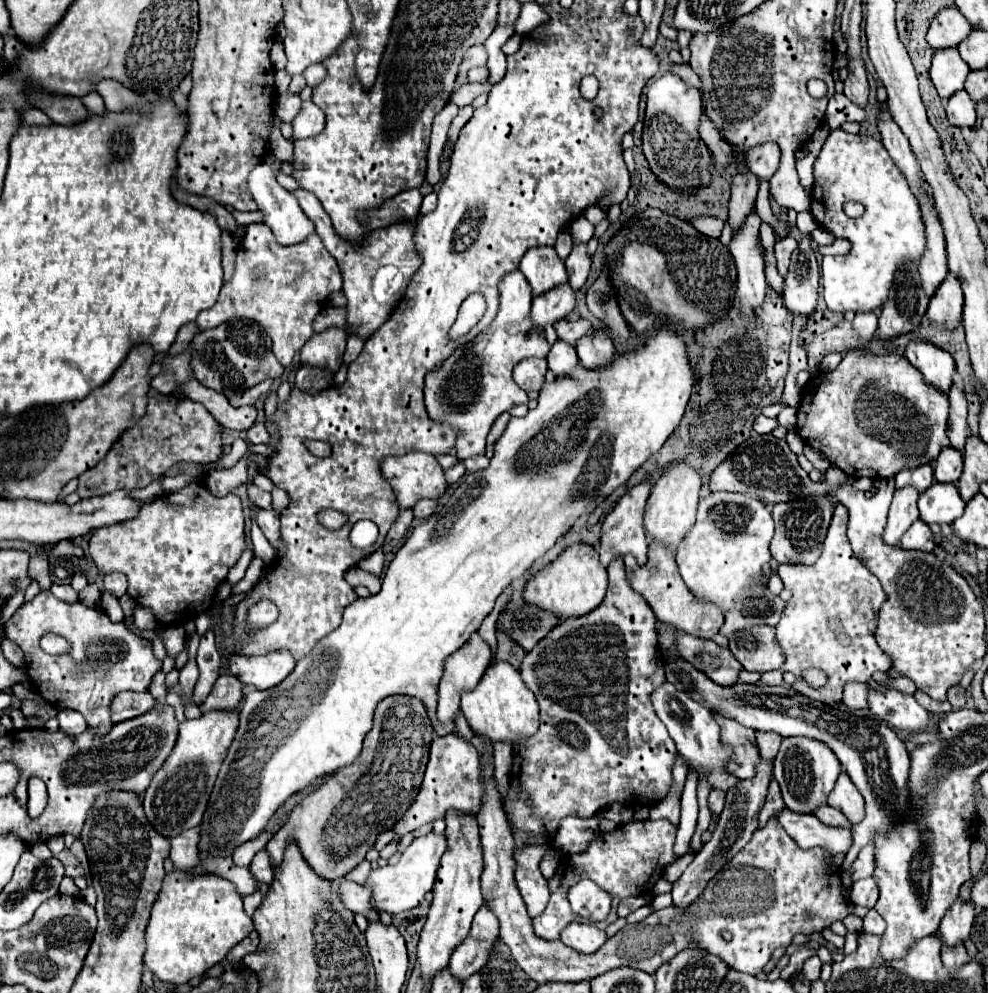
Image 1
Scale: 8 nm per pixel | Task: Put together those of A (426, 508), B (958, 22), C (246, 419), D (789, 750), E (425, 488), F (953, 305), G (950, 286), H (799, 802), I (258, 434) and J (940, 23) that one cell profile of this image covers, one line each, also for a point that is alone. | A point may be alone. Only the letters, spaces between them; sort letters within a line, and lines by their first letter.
A
B J
C
D H
E
F G
I

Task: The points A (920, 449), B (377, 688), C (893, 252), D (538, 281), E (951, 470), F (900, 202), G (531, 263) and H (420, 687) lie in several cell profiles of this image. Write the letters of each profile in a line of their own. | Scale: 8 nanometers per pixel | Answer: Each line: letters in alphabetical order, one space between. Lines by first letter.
A
B H
C F
D G
E

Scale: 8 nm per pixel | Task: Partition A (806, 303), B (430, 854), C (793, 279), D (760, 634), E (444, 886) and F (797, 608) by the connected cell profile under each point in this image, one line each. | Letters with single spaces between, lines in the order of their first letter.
A C
B
D
E
F

